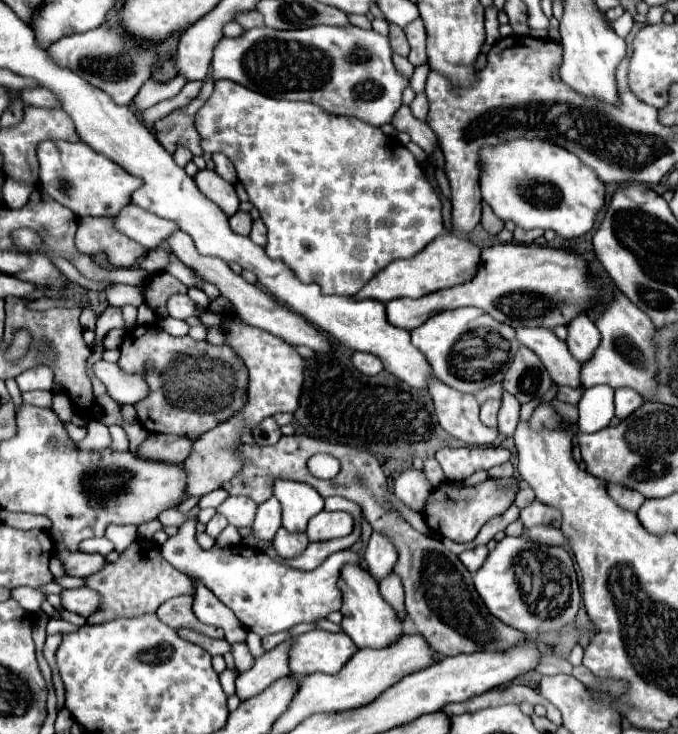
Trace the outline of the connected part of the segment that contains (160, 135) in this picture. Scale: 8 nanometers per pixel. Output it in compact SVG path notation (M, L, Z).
M205 79L199 95L189 105L185 105L183 109L171 111L167 117L163 117L155 123L155 127L153 127L155 137L171 155L175 153L175 149L179 145L187 147L193 155L203 155L203 151L199 147L199 133L195 131L193 119L195 119L195 113L199 111L199 107L209 99L211 93L213 93L213 81Z

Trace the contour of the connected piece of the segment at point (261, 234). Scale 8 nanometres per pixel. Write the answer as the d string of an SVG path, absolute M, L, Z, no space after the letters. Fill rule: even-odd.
M259 219L259 221L255 221L253 223L253 231L251 231L251 235L249 235L257 245L261 245L261 247L265 247L267 245L267 227L263 225L263 221Z

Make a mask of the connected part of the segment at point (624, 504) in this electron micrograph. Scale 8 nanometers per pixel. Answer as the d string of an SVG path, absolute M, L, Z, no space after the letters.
M611 485L611 487L607 487L607 491L609 491L611 499L613 499L621 509L631 511L631 513L637 513L639 507L641 507L643 501L645 501L643 495L637 495L635 491L629 491L629 489L625 489L625 487L615 487L615 485Z

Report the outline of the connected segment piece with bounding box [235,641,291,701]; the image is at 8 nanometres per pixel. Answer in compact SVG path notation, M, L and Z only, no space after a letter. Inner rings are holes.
M285 641L279 647L267 651L265 655L255 659L255 663L249 671L245 671L237 677L237 681L235 681L237 697L241 701L247 701L247 699L259 695L277 679L289 675L289 655L287 655L289 643L291 641Z

